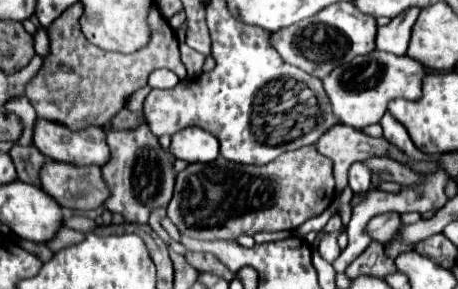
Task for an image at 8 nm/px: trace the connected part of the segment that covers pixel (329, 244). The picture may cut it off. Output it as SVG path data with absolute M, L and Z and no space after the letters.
M341 231L329 233L329 235L325 235L325 237L321 239L321 243L319 243L319 255L321 255L327 263L331 263L331 261L341 253L341 251L339 251L339 245L337 245L339 233L341 233Z

